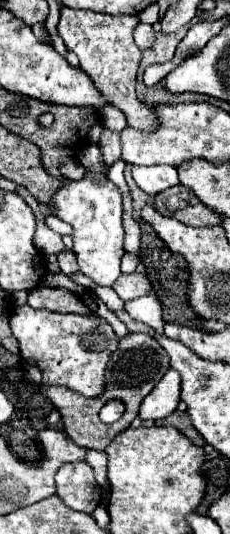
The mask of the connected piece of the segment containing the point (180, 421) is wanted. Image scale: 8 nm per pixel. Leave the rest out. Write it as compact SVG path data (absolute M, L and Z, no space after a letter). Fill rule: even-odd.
M173 412L173 414L165 416L161 422L155 422L155 424L169 424L169 426L175 426L175 428L181 430L193 444L197 444L197 446L205 446L203 436L193 428L191 418L189 418L187 412Z

